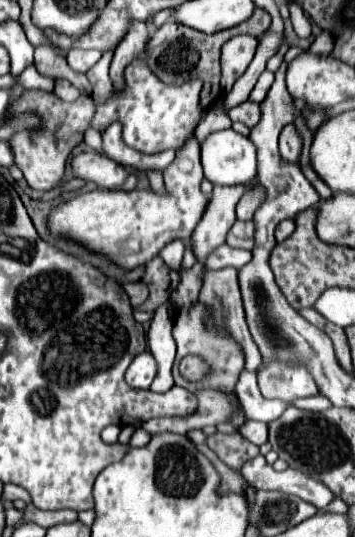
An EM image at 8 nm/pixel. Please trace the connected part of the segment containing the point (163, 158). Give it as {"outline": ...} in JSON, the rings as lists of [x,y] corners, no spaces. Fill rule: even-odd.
{"outline":[[[115,122],[103,132],[103,152],[111,156],[111,160],[119,160],[121,164],[135,166],[137,170],[149,170],[149,168],[165,168],[171,160],[175,160],[175,150],[165,150],[153,156],[145,156],[121,140],[121,124]]]}

